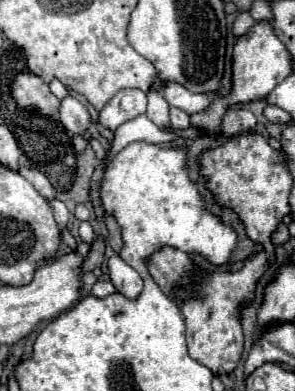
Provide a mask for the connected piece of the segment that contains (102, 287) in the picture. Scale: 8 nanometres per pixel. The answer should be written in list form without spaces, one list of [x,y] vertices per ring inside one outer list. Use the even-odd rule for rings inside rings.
[[[97,280],[95,282],[95,286],[93,286],[93,290],[91,290],[91,294],[93,296],[99,296],[99,298],[103,298],[103,296],[109,296],[109,294],[113,294],[115,292],[115,288],[113,288],[113,284],[109,282],[109,280]]]

